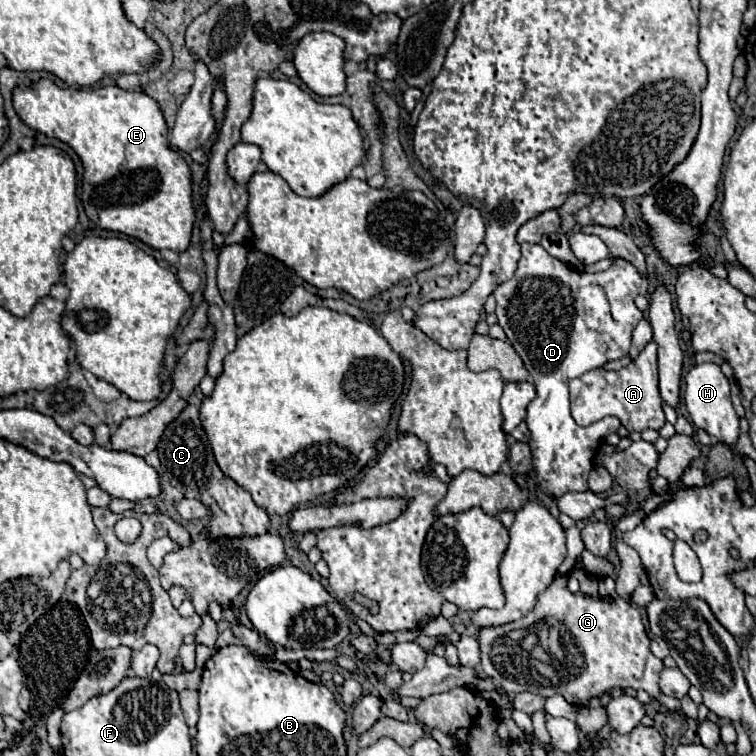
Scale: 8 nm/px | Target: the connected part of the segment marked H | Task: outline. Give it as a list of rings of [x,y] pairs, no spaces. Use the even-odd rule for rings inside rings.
[[[699,364],[693,366],[687,374],[687,388],[685,388],[685,404],[687,412],[691,416],[691,422],[697,428],[703,428],[713,440],[723,442],[731,448],[735,448],[737,438],[739,438],[739,420],[731,404],[729,396],[729,382],[723,376],[721,368],[717,364]]]

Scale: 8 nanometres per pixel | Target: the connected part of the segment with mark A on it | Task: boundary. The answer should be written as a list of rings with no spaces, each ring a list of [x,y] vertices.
[[[649,342],[641,354],[625,368],[617,372],[607,372],[605,368],[595,368],[583,376],[571,380],[571,416],[579,426],[589,426],[603,416],[617,416],[629,432],[643,432],[645,428],[659,430],[665,422],[659,396],[657,344]]]

